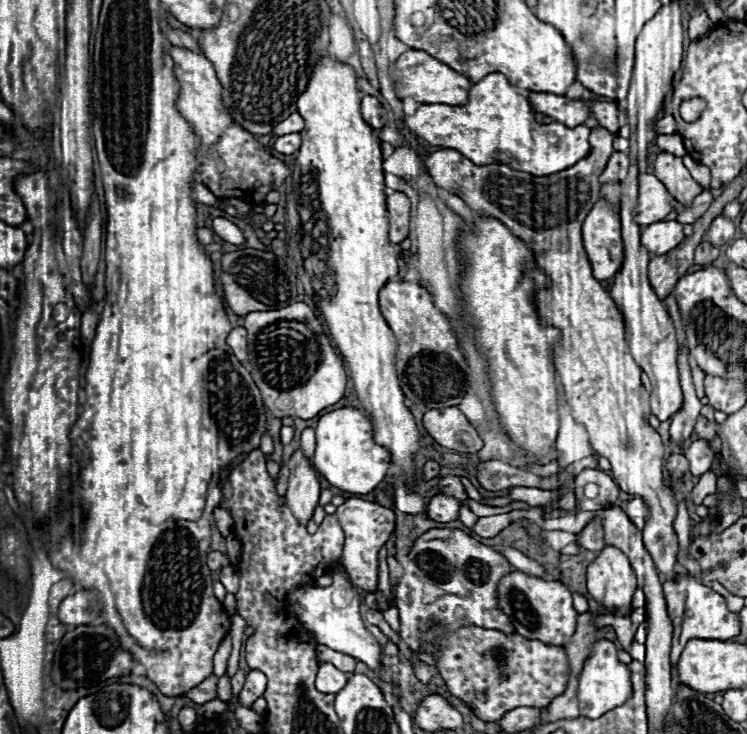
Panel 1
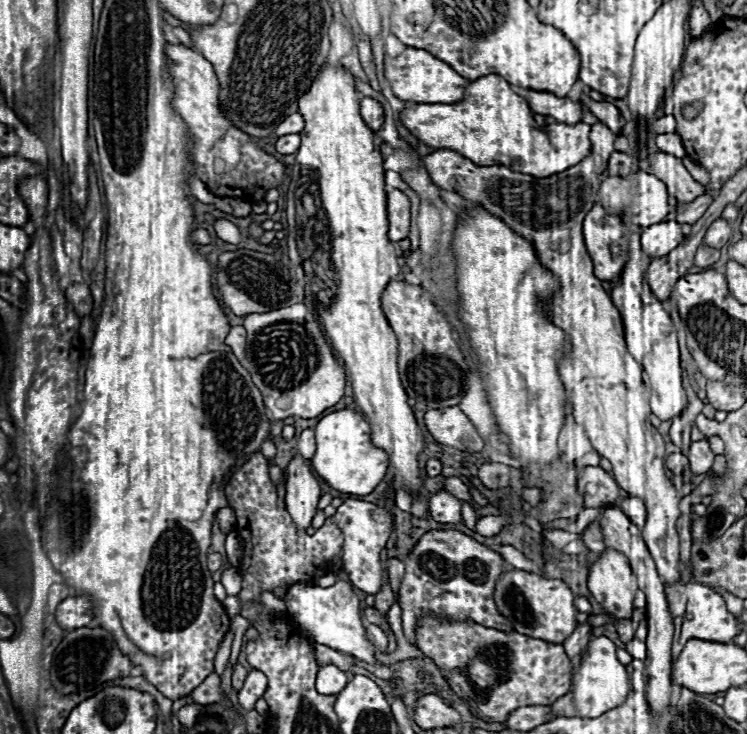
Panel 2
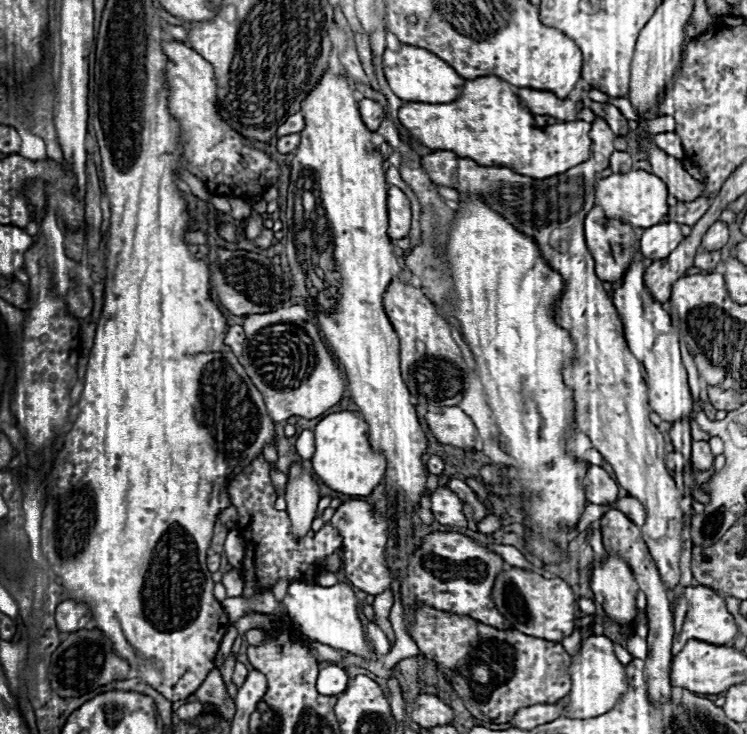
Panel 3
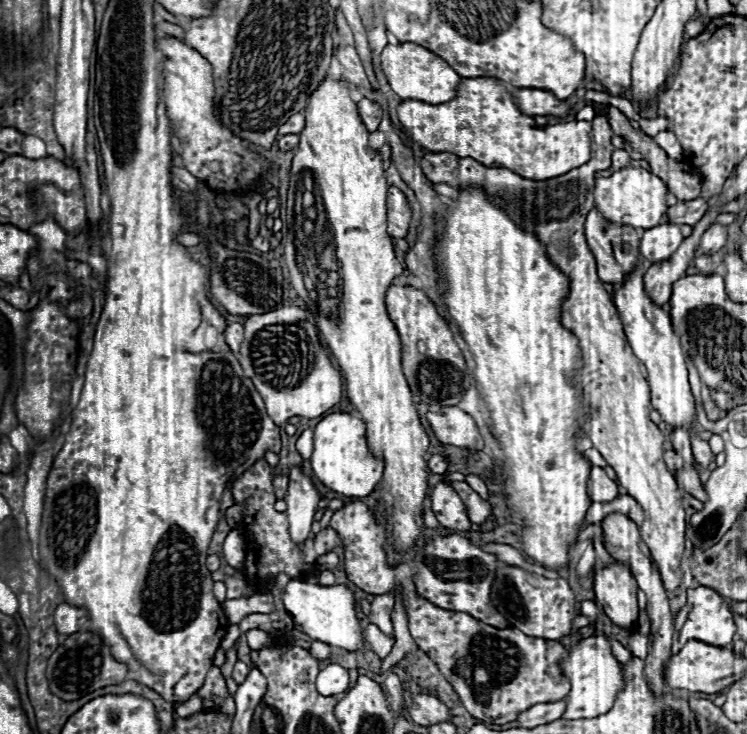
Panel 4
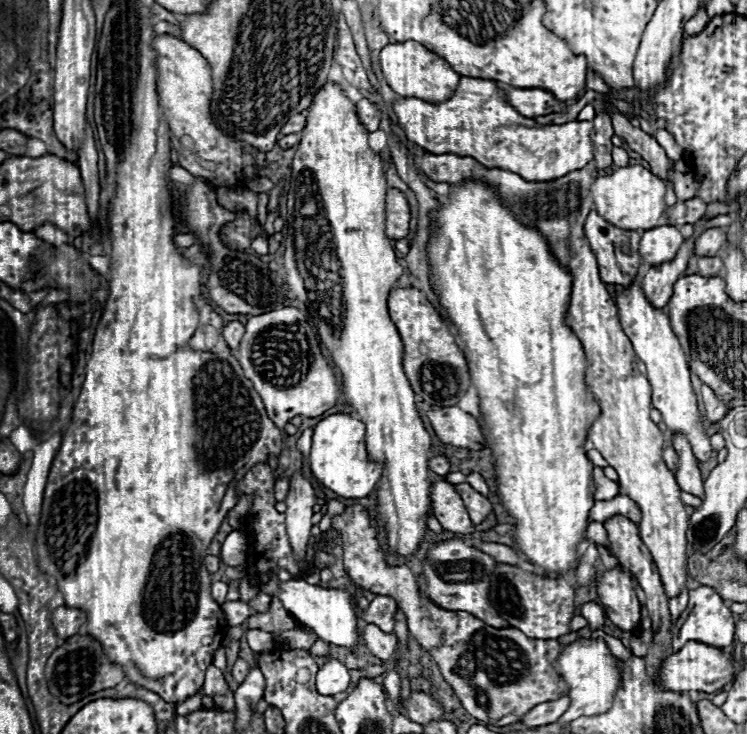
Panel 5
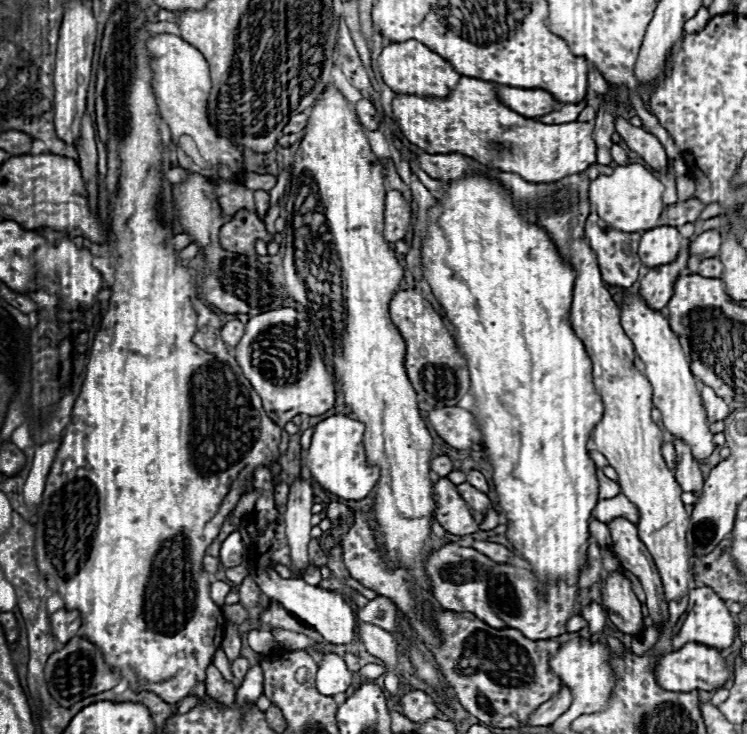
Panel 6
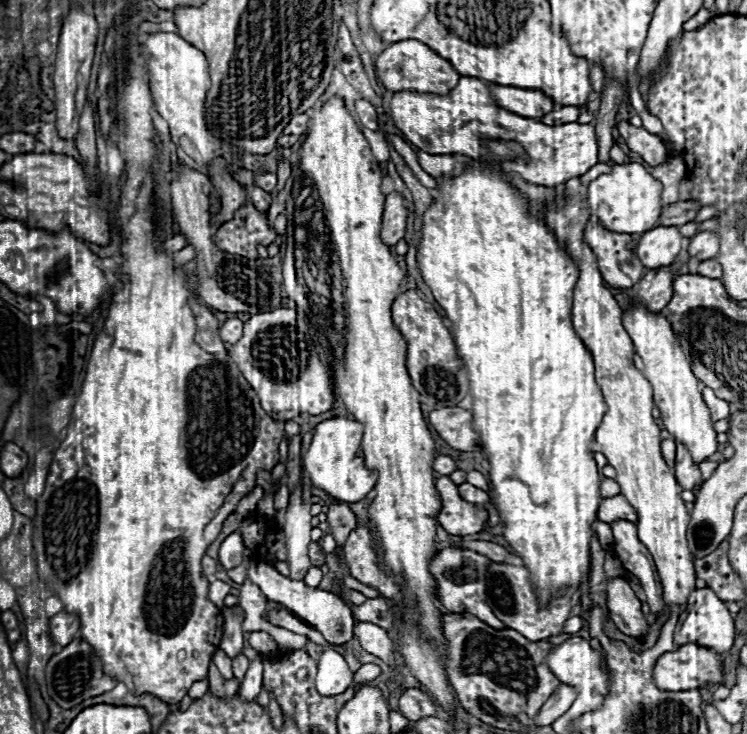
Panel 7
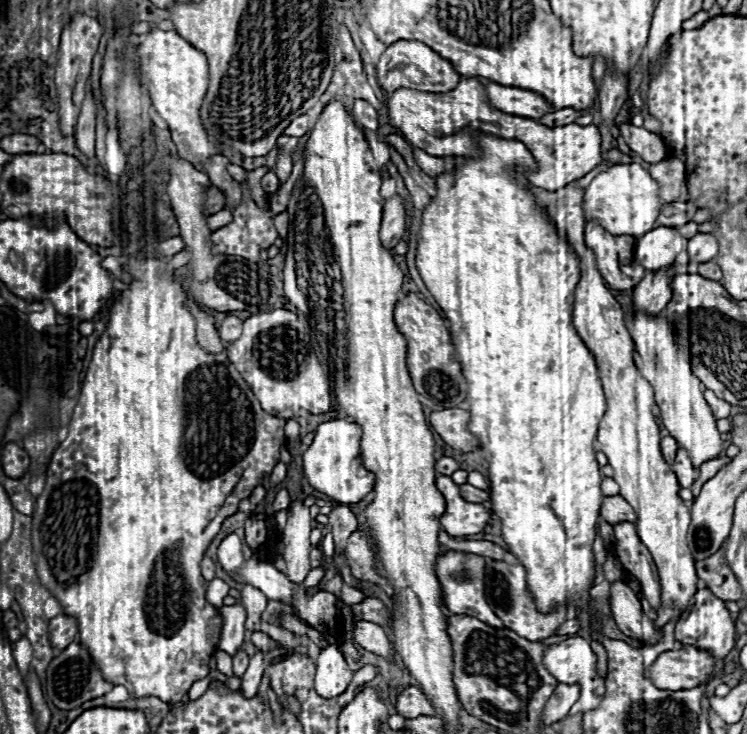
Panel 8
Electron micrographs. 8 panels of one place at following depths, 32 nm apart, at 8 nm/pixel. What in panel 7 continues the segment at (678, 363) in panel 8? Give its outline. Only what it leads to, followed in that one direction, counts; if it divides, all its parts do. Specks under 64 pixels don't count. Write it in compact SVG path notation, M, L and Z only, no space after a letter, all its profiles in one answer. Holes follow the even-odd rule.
M632 304L630 310L624 312L622 324L634 340L636 354L644 360L642 374L654 388L654 404L660 408L664 428L674 436L676 442L682 442L690 450L694 464L708 460L712 454L720 450L718 434L714 430L710 410L698 388L700 382L692 374L690 362L684 358L684 352L680 350L680 344L676 342L676 336L670 328L670 322L660 314L648 312L638 304Z

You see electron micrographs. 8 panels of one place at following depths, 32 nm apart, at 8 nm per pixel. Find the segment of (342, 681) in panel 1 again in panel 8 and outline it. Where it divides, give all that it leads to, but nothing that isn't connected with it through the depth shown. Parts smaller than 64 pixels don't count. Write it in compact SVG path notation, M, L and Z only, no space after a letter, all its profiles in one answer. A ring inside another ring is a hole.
M336 644L326 646L316 660L316 692L322 698L336 698L344 694L352 680L352 670L348 668L342 652Z

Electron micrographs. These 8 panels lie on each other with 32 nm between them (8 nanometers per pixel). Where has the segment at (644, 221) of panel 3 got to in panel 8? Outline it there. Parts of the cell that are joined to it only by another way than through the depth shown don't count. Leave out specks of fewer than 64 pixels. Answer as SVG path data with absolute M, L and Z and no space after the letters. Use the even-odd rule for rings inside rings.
M616 164L594 176L586 188L582 210L614 236L642 236L654 228L660 212L658 182L640 164Z

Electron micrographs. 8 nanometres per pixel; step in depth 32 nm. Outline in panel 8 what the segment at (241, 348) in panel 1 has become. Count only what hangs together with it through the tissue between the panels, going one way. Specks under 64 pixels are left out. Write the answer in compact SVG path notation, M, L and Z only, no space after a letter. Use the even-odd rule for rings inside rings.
M228 314L228 316L218 324L220 338L222 338L224 342L234 342L236 338L240 338L240 326L242 326L242 322L240 322L236 316Z

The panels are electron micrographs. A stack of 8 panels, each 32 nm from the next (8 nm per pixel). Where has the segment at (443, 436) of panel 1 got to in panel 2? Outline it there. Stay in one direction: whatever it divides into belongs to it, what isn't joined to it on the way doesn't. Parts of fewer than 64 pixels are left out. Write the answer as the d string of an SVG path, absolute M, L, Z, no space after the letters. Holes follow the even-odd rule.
M458 406L430 410L426 412L424 422L436 442L444 446L452 446L464 452L480 452L484 448L484 442L478 436L474 424Z

